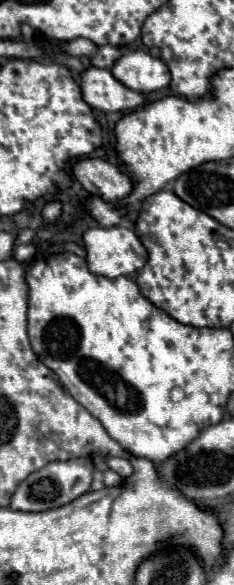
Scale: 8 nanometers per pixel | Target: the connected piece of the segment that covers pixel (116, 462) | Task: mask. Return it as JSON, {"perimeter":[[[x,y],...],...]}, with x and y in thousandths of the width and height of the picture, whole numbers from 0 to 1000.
{"perimeter":[[[462,778],[462,781],[453,781],[453,791],[462,791],[462,798],[470,798],[479,805],[513,809],[513,815],[521,815],[521,819],[547,819],[547,815],[556,815],[556,798],[564,798],[564,795],[556,795],[556,788],[547,788],[547,785]]]}

